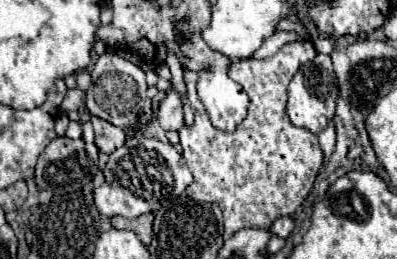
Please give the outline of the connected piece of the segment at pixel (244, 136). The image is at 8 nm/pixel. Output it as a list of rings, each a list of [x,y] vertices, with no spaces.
[[[305,40],[285,44],[271,58],[233,62],[229,76],[249,94],[249,114],[233,134],[207,124],[207,114],[195,90],[197,72],[185,70],[189,106],[195,110],[195,122],[183,124],[179,130],[183,158],[193,174],[187,196],[197,202],[213,202],[223,210],[225,238],[241,228],[269,230],[277,218],[291,216],[313,188],[317,172],[323,166],[323,152],[317,134],[291,124],[287,116],[287,84],[315,54],[313,44]]]

